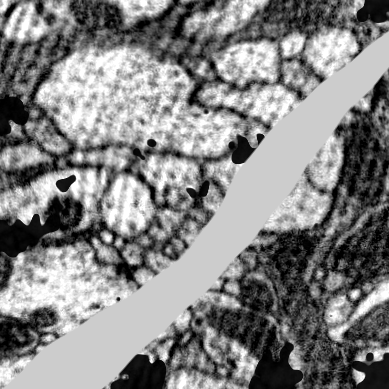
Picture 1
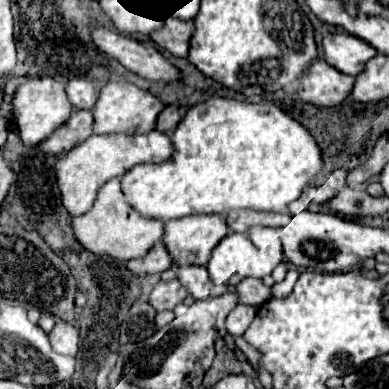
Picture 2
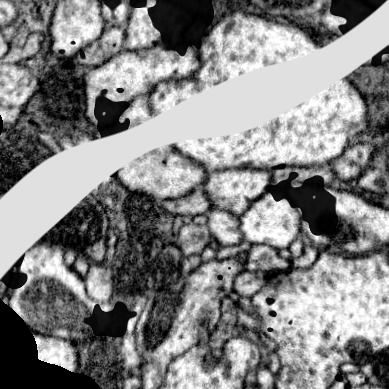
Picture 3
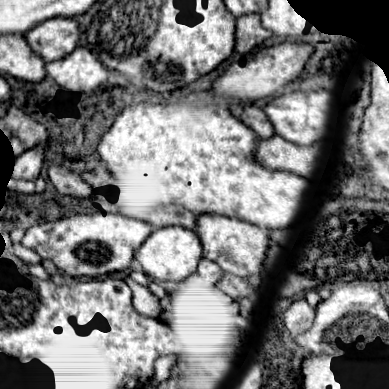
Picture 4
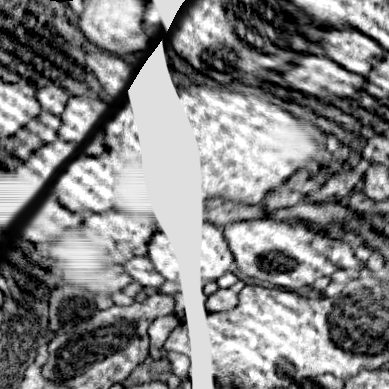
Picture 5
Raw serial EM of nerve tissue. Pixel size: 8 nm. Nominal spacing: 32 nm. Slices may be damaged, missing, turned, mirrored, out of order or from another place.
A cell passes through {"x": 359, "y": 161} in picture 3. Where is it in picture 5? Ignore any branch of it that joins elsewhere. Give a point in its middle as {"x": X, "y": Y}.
{"x": 290, "y": 193}

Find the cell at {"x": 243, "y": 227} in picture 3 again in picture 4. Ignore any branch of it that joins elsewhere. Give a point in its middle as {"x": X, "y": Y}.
{"x": 171, "y": 254}

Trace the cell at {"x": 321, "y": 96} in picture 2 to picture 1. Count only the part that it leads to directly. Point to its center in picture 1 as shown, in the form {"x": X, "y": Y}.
{"x": 24, "y": 26}

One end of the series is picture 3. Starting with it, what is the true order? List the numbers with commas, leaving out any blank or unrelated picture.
3, 2, 1, 5, 4

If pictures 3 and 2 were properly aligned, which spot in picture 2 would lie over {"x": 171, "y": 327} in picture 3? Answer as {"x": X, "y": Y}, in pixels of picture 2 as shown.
{"x": 161, "y": 365}

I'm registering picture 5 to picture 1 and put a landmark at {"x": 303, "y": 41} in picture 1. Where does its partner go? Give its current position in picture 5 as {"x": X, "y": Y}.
{"x": 42, "y": 96}

